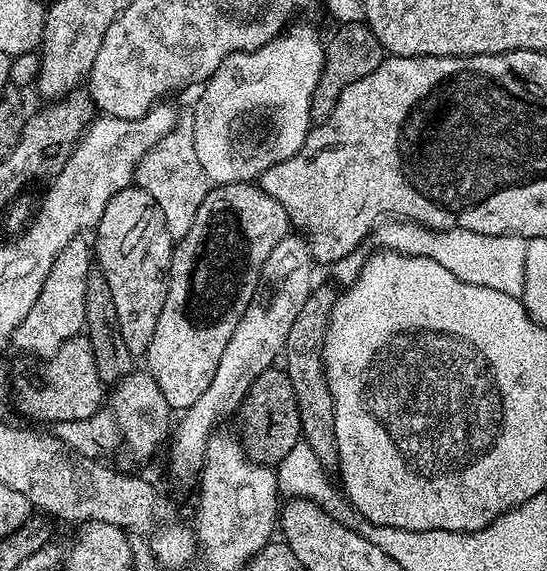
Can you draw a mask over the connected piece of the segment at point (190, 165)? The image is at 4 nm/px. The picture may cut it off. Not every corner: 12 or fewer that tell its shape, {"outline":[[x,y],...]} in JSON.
{"outline":[[192,114],[142,157],[135,183],[171,237],[194,224],[211,186],[195,153]]}

